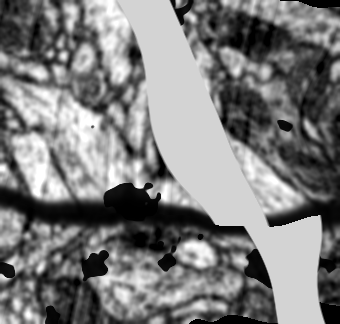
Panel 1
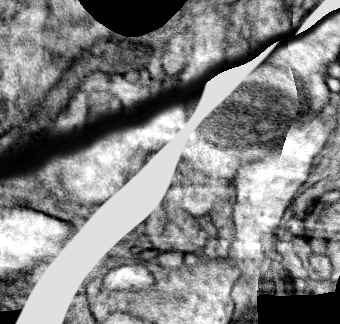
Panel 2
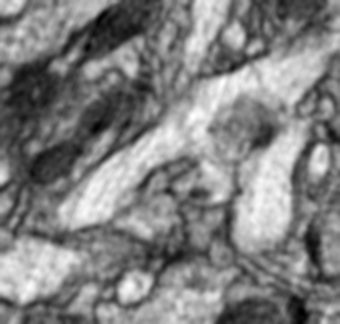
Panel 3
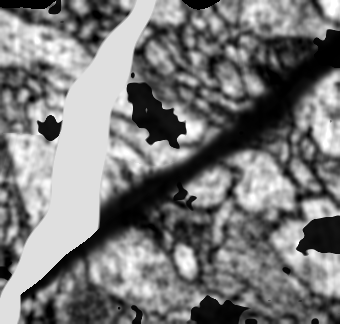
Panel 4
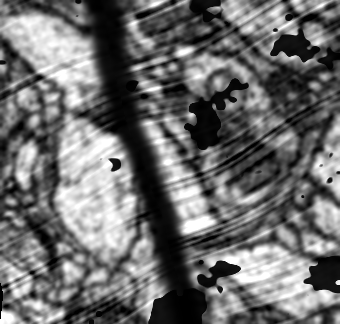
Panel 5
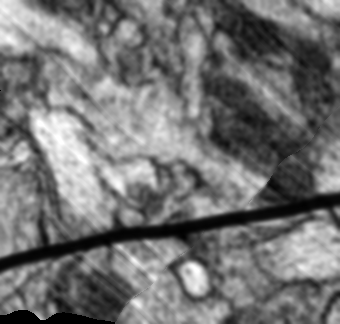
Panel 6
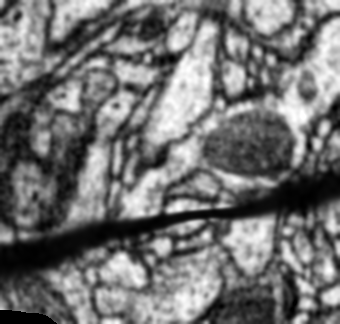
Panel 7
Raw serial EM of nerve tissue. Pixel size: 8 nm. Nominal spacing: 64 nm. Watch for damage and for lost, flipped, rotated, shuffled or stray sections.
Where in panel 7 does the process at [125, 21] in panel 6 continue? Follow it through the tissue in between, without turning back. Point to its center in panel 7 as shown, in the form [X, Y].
[234, 78]

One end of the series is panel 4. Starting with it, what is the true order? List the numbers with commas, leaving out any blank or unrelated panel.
4, 6, 1, 3, 5, 2, 7

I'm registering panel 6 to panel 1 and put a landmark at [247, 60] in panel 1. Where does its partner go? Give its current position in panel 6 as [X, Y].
[241, 52]

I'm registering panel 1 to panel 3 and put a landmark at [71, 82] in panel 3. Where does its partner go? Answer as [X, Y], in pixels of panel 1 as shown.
[279, 80]

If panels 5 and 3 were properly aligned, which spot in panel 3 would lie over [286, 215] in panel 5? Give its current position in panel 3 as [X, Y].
[22, 213]

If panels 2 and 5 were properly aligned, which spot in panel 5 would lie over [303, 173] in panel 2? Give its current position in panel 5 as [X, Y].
[58, 196]

